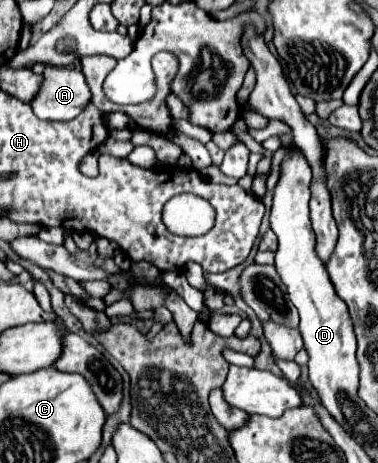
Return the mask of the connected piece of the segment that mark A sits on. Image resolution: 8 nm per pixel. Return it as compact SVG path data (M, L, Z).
M46 66L42 90L30 102L34 114L44 120L72 120L88 104L92 104L92 94L84 74L56 66Z

